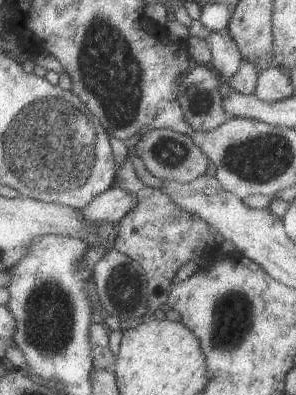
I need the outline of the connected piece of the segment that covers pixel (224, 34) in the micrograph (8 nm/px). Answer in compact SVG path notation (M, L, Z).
M227 30L210 31L204 40L211 51L209 66L223 80L229 82L230 78L239 71L243 60L237 44Z

